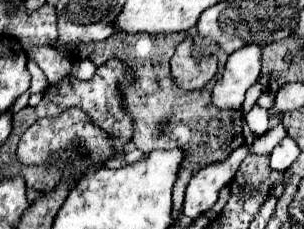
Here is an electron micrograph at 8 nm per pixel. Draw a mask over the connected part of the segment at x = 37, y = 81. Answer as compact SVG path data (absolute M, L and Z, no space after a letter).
M33 61L27 62L27 70L31 74L31 84L29 92L31 94L43 93L48 86L47 78L43 74L42 70Z

